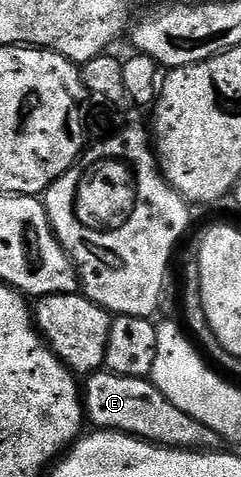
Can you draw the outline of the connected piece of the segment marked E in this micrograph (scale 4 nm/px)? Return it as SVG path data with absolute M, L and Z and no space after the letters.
M99 371L85 378L81 390L84 417L95 430L111 429L113 433L126 433L154 445L167 445L169 449L193 449L195 451L218 451L224 442L200 419L184 415L180 407L168 403L168 399L155 387L154 382L144 377L116 375Z

